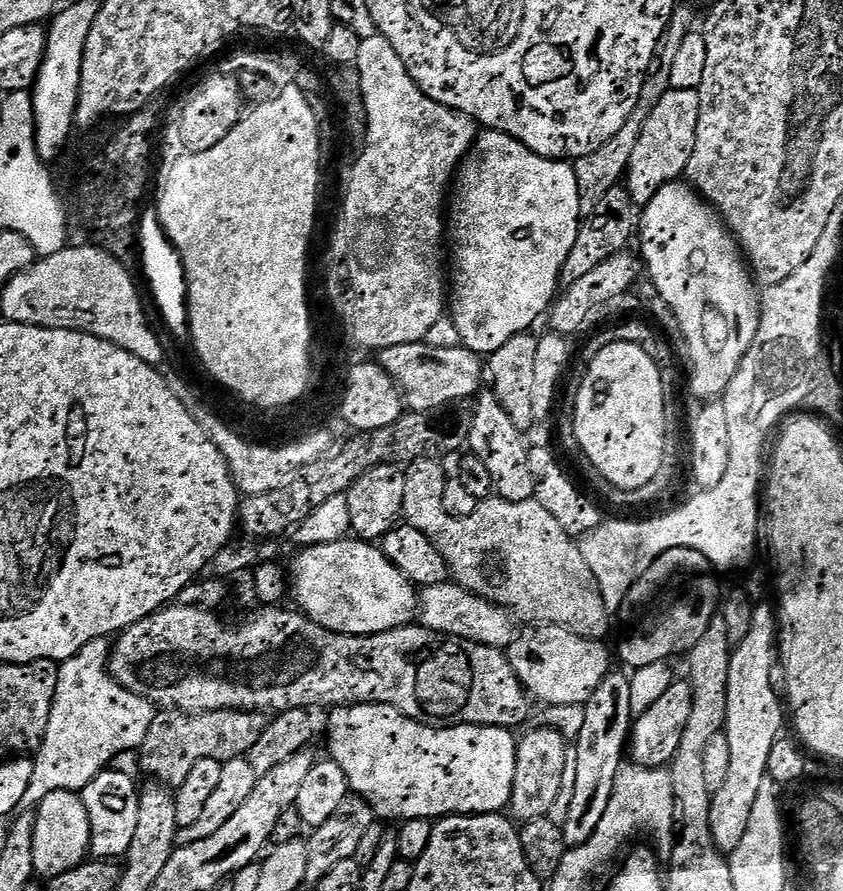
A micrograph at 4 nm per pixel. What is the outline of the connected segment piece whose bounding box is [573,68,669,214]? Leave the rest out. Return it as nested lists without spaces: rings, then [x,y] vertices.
[[[660,68],[653,77],[652,75],[644,82],[639,94],[638,106],[634,108],[634,113],[626,120],[626,125],[622,126],[618,134],[608,142],[604,143],[596,151],[584,155],[573,163],[575,170],[575,180],[577,182],[577,192],[579,196],[579,210],[582,214],[587,214],[594,210],[594,207],[605,196],[608,190],[619,185],[627,171],[630,154],[633,153],[634,146],[637,145],[642,126],[650,116],[650,111],[664,97],[669,89],[669,72],[666,68]]]

